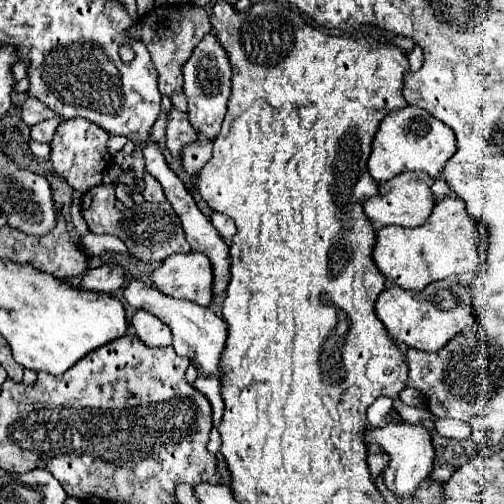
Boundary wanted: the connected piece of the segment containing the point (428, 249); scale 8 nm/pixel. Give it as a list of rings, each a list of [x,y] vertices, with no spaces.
[[[446,196],[434,206],[434,212],[430,214],[428,222],[418,228],[402,228],[402,226],[384,226],[376,232],[376,246],[372,252],[374,264],[378,270],[396,286],[402,286],[406,290],[422,290],[434,280],[444,280],[448,276],[458,276],[464,272],[480,274],[484,270],[484,226],[476,224],[468,218],[464,202],[456,196]]]

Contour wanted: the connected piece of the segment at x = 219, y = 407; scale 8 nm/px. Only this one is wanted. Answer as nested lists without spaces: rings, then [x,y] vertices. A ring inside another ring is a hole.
[[[198,376],[194,382],[194,388],[200,390],[212,404],[214,422],[222,420],[224,414],[224,400],[222,400],[222,380],[220,376]]]

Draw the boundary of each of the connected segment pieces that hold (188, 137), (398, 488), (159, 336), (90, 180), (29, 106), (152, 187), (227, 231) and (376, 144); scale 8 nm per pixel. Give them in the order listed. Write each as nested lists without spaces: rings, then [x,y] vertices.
[[[174,106],[168,112],[168,126],[166,126],[166,134],[170,132],[170,154],[174,158],[182,158],[182,150],[188,144],[194,144],[198,140],[198,134],[192,130],[190,122],[188,122],[188,114],[176,110]]]
[[[386,424],[384,428],[366,428],[364,430],[364,440],[367,444],[376,442],[388,456],[390,462],[384,468],[384,482],[390,486],[394,496],[400,498],[414,498],[418,484],[428,476],[434,460],[434,448],[430,442],[430,434],[424,426],[416,424]]]
[[[138,310],[132,318],[132,326],[136,330],[136,336],[146,344],[146,346],[170,346],[172,342],[172,332],[166,324],[162,324],[160,318],[146,310]]]
[[[84,118],[64,120],[62,126],[58,126],[54,140],[50,144],[52,146],[50,162],[52,162],[54,172],[60,178],[64,178],[80,194],[102,184],[102,174],[112,162],[110,154],[106,150],[106,140],[108,140],[108,132],[100,130],[100,126],[94,126],[92,122],[88,122]]]
[[[28,98],[22,106],[22,120],[24,124],[28,126],[34,126],[46,118],[52,118],[54,116],[54,110],[50,110],[46,104],[42,104],[38,98]]]
[[[144,172],[142,180],[144,180],[144,192],[142,192],[144,200],[148,200],[148,202],[164,202],[166,200],[164,192],[162,192],[162,186],[156,178],[152,178],[148,172]]]
[[[214,212],[214,214],[212,214],[212,224],[214,224],[214,228],[218,230],[218,234],[220,234],[222,238],[226,238],[226,240],[230,240],[230,238],[234,236],[234,232],[236,232],[234,220],[232,220],[230,216],[226,216],[226,214]]]
[[[408,106],[398,112],[390,112],[382,120],[376,138],[372,142],[372,154],[368,158],[370,176],[382,184],[402,172],[426,172],[430,178],[438,178],[446,160],[456,152],[454,132],[436,120],[426,110]]]

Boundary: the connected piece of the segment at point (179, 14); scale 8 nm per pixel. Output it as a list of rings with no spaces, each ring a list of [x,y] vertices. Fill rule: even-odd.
[[[194,2],[156,6],[128,30],[130,38],[142,40],[142,44],[148,46],[150,58],[158,72],[158,88],[164,96],[172,96],[182,90],[182,66],[190,58],[198,42],[202,42],[202,38],[206,38],[206,34],[210,32],[212,26],[210,26],[208,12],[204,10],[204,6]]]

